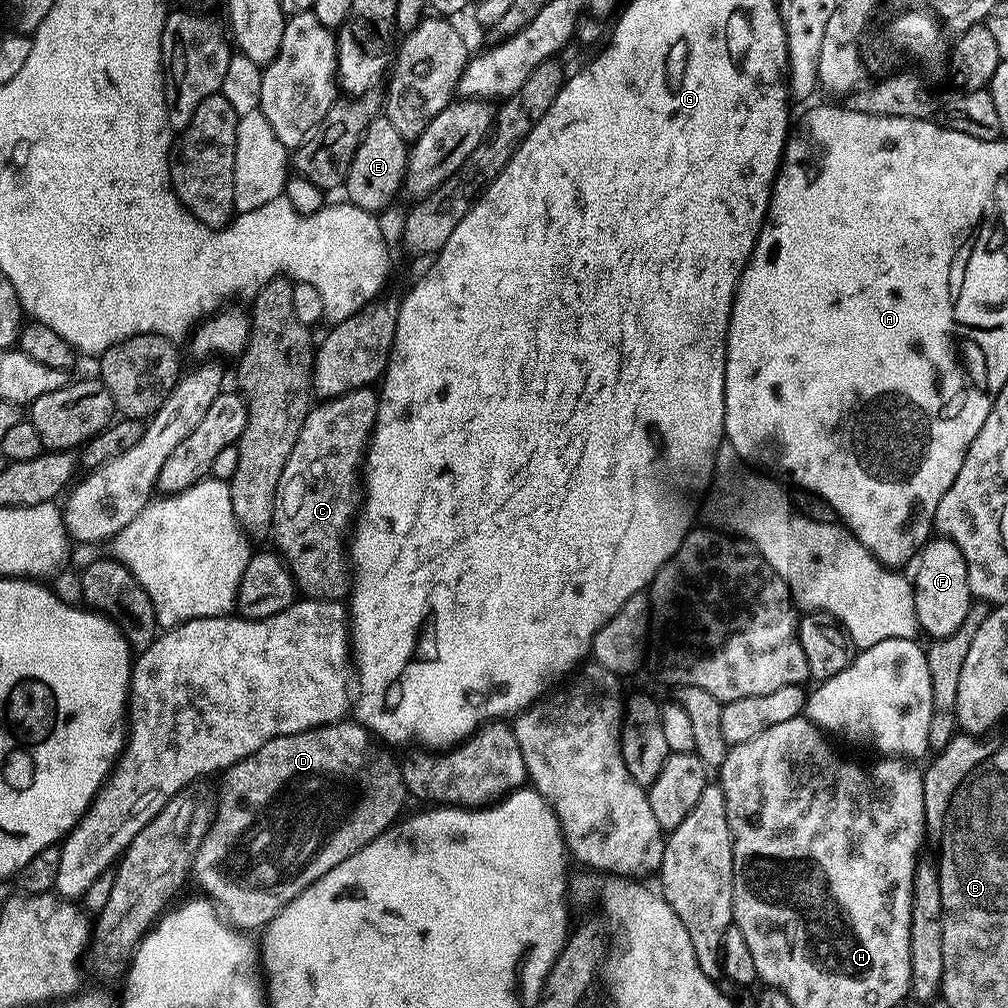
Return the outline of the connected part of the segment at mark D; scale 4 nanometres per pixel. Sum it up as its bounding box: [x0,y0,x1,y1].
[194,722,406,922]

